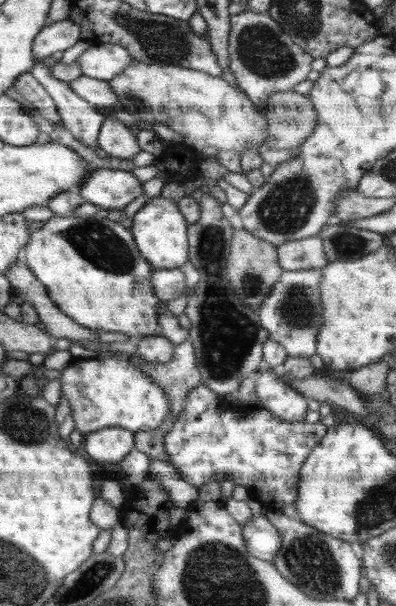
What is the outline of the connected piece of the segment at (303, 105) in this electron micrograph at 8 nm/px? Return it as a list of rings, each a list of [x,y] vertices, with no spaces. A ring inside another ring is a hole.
[[[293,90],[270,95],[264,112],[268,120],[268,149],[293,149],[308,138],[318,122],[312,102]]]

